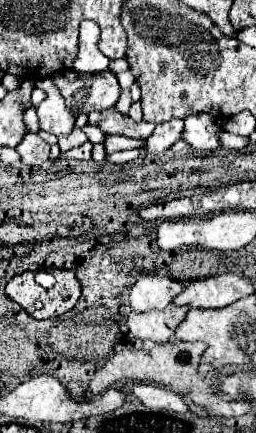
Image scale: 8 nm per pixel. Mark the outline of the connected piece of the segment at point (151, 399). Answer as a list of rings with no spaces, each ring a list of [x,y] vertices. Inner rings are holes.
[[[136,383],[136,385],[132,385],[130,391],[152,411],[174,411],[174,413],[188,411],[184,399],[170,389],[164,389],[158,385],[148,385],[148,383]]]

